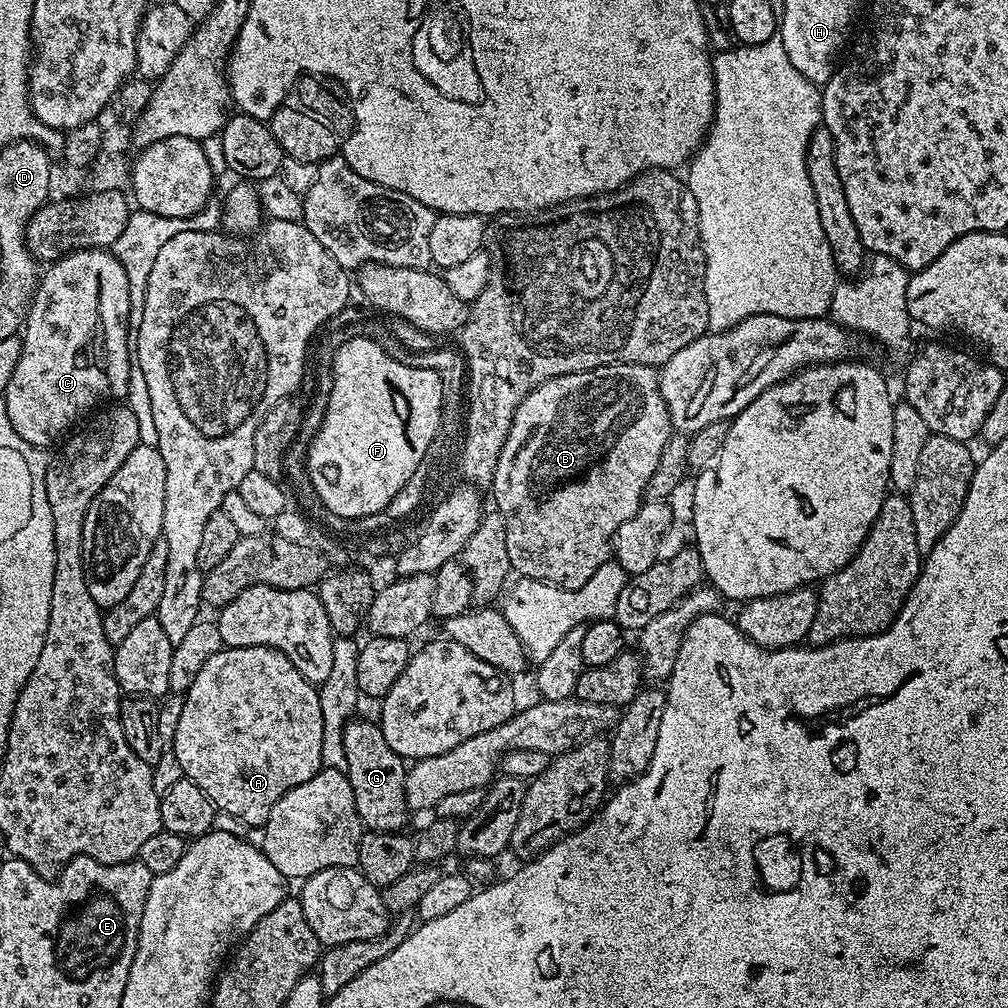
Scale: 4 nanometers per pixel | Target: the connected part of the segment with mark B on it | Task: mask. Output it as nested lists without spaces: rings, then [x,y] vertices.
[[[611,364],[578,374],[550,378],[542,382],[530,395],[525,396],[522,406],[518,406],[512,419],[510,434],[502,446],[502,454],[498,458],[498,466],[494,470],[494,478],[490,485],[492,500],[496,503],[493,504],[495,511],[499,512],[506,522],[506,554],[510,554],[512,572],[529,580],[553,584],[555,588],[578,590],[586,586],[586,582],[594,578],[594,570],[598,570],[598,566],[609,563],[612,556],[612,539],[618,526],[622,526],[622,522],[630,522],[630,518],[638,514],[640,505],[646,499],[644,491],[650,482],[650,474],[658,470],[662,450],[666,450],[666,442],[672,435],[674,435],[674,429],[668,417],[666,402],[660,393],[657,369],[646,364]]]

